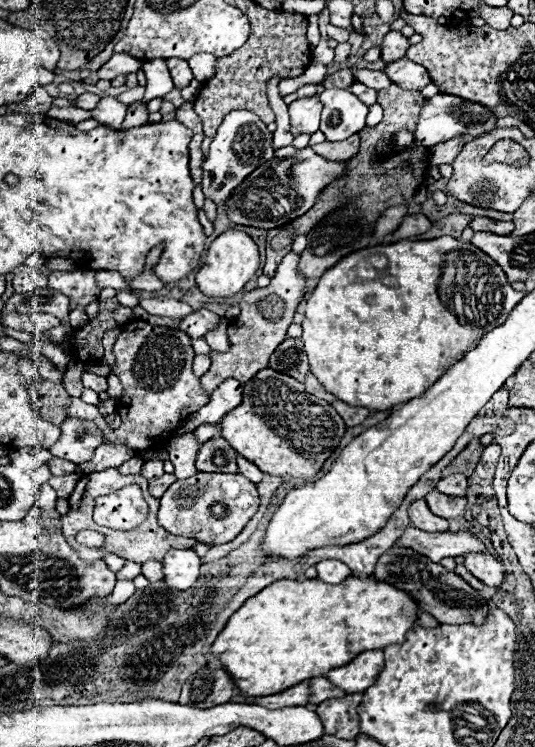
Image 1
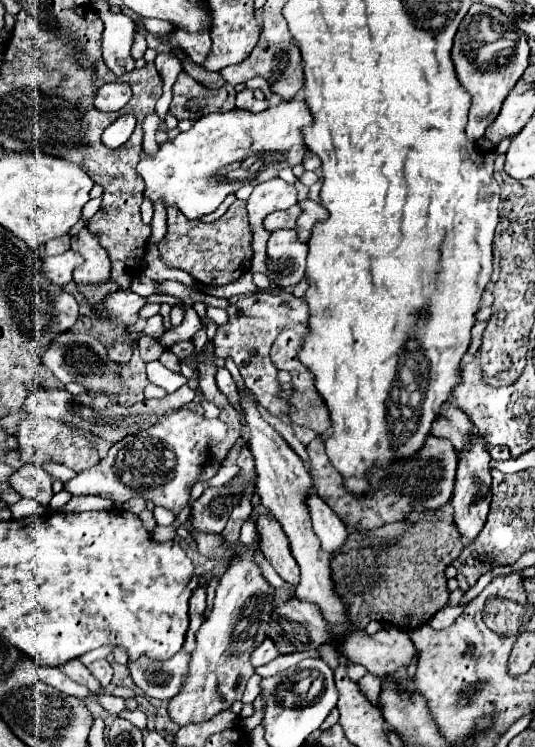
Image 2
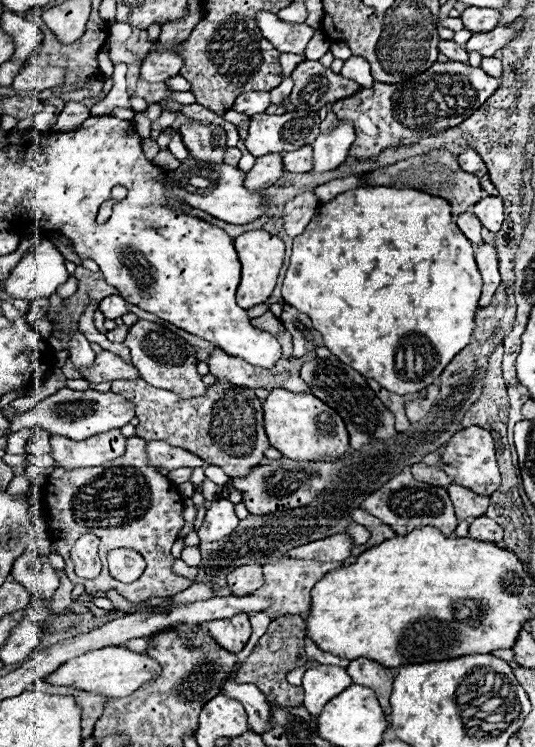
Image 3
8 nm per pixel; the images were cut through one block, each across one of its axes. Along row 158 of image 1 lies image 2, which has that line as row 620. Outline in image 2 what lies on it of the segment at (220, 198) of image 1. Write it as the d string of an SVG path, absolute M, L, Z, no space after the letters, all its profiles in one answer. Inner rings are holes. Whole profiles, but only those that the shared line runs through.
M258 546L238 550L238 558L230 562L228 570L220 578L214 608L196 632L198 646L192 652L186 680L182 684L182 690L168 704L168 716L178 726L206 722L216 714L228 710L236 700L242 698L246 682L254 674L250 654L266 638L270 612L276 600L276 590L266 582L260 566L252 560L254 550L258 550Z

